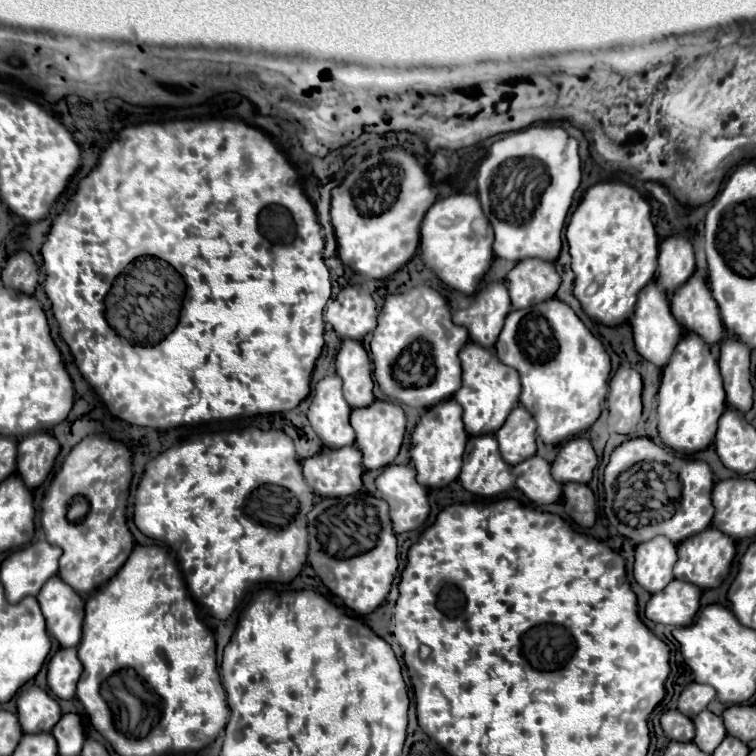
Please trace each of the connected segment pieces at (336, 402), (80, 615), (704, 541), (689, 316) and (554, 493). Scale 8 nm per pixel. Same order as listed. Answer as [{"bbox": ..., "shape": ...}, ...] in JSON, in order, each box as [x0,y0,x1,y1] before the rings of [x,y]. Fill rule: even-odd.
[{"bbox":[308,375,356,449],"shape":[[[328,375],[316,383],[308,421],[324,449],[342,449],[356,443],[356,433],[350,425],[350,411],[338,375]]]},{"bbox":[38,575,84,647],"shape":[[[54,575],[40,589],[38,603],[46,619],[48,633],[58,639],[62,647],[78,647],[84,619],[84,601],[80,595]]]},{"bbox":[674,527,736,589],"shape":[[[708,527],[708,531],[702,531],[700,535],[692,535],[692,539],[680,543],[678,561],[674,563],[674,577],[688,581],[700,589],[714,589],[728,575],[734,555],[736,555],[734,541],[728,539],[728,535],[724,535],[722,531],[716,531],[716,527]]]},{"bbox":[670,279,724,349],"shape":[[[688,279],[688,283],[684,283],[676,295],[672,295],[670,309],[684,331],[698,335],[710,349],[722,343],[724,325],[720,311],[704,281]]]},{"bbox":[512,455,562,505],"shape":[[[538,455],[512,467],[516,487],[536,505],[550,505],[562,497],[562,487],[552,479],[550,463]]]}]

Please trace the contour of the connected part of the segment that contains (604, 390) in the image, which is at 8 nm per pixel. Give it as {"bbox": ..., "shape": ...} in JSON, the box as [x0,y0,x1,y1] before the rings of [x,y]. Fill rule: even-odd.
{"bbox":[496,299,612,445],"shape":[[[550,299],[544,303],[536,303],[528,309],[510,311],[504,323],[504,331],[500,333],[500,339],[496,343],[496,355],[500,363],[518,371],[522,381],[520,405],[536,419],[536,433],[546,445],[560,445],[576,439],[594,425],[608,395],[612,363],[604,345],[588,331],[582,319],[566,303]]]}

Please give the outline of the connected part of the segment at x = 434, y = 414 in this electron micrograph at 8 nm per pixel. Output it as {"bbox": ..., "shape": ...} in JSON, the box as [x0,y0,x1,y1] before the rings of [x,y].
{"bbox":[410,399,468,489],"shape":[[[454,399],[438,403],[436,407],[432,407],[432,411],[426,411],[422,415],[420,423],[412,431],[410,441],[412,441],[410,453],[416,467],[418,483],[430,489],[442,489],[450,485],[460,477],[462,455],[468,441],[468,433],[464,431],[464,423],[462,423],[462,407]]]}

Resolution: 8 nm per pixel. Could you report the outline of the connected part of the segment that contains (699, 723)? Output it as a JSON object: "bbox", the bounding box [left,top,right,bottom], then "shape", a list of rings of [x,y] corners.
{"bbox":[694,711,726,755],"shape":[[[702,711],[702,713],[694,719],[694,727],[696,727],[694,743],[696,743],[706,755],[712,755],[712,753],[716,751],[716,747],[722,743],[722,739],[726,737],[722,719],[720,719],[718,715],[710,713],[710,711]]]}

